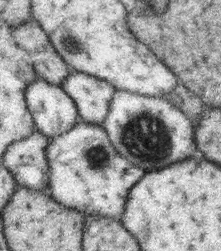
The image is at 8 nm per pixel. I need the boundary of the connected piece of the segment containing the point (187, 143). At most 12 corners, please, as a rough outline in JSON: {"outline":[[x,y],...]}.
{"outline":[[117,90],[104,126],[146,171],[188,159],[192,119],[162,96]]}

